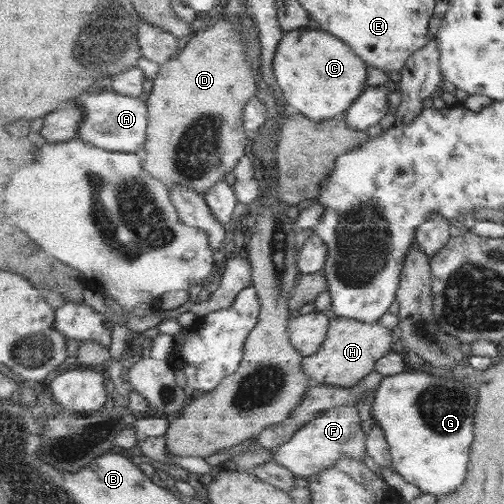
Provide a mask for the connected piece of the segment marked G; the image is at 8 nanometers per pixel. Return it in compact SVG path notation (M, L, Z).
M406 370L383 377L375 391L371 418L384 430L398 474L422 493L439 498L464 489L479 400L476 382L463 383L427 371Z

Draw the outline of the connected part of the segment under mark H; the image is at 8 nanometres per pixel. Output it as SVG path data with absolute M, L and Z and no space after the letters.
M333 315L324 345L317 353L304 357L301 370L312 384L349 388L376 371L376 362L391 352L394 341L391 330L380 321L363 322Z

